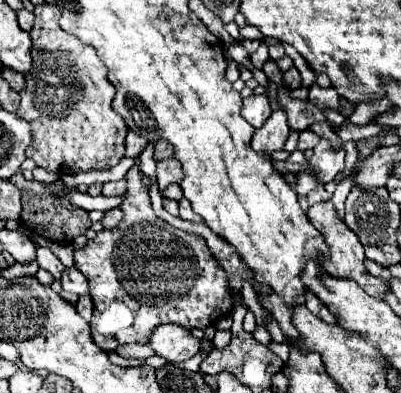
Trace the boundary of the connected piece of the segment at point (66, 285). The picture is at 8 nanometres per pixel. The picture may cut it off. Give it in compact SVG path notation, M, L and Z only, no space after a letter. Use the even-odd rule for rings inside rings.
M67 267L61 275L61 283L65 291L71 291L75 295L85 295L89 293L89 283L87 279L81 275L81 271L77 267Z

